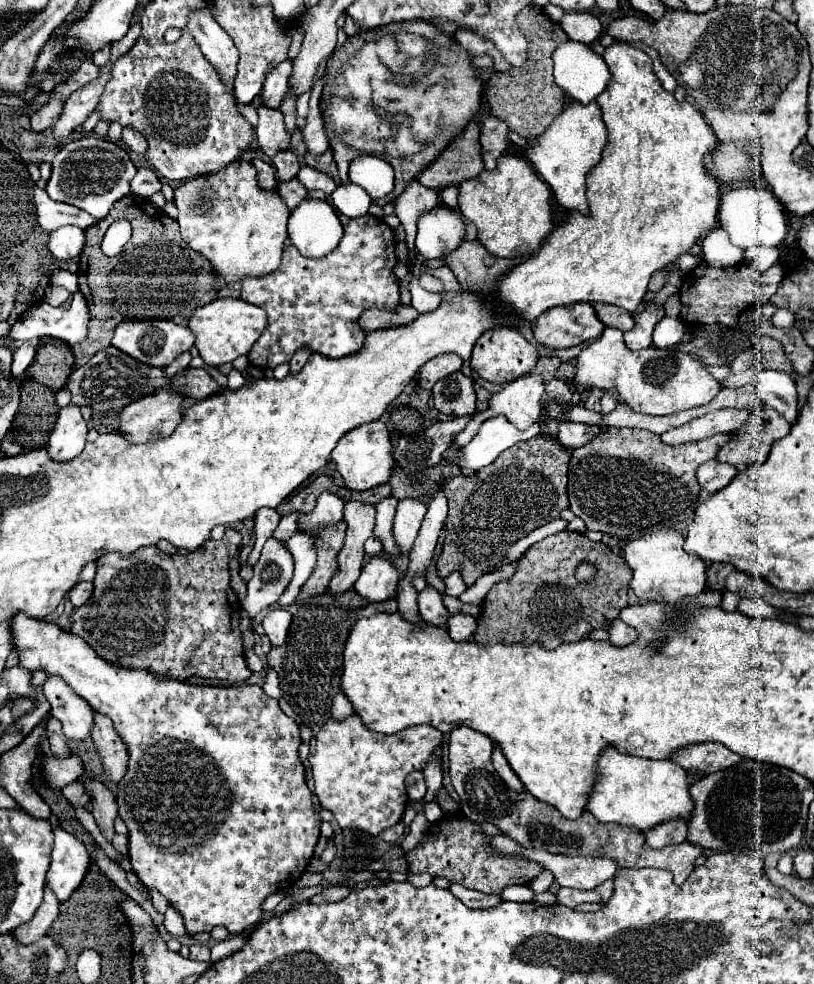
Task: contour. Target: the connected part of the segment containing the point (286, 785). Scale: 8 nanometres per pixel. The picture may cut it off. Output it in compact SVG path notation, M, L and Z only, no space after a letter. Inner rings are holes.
M15 613L11 617L11 639L13 639L13 651L19 655L19 667L23 667L29 673L45 671L47 677L53 677L53 675L61 677L81 699L85 699L93 707L93 711L111 717L117 735L127 745L129 769L119 783L117 805L119 805L119 817L125 821L129 829L129 861L139 881L147 889L159 891L169 901L169 905L181 913L181 917L185 919L185 929L189 937L195 937L197 933L203 933L203 931L211 931L217 925L223 925L225 929L229 929L229 933L237 935L253 927L255 923L259 923L263 915L261 905L267 899L267 895L289 889L291 885L299 881L319 841L319 827L317 827L313 803L311 803L313 793L305 785L305 769L299 759L299 745L301 745L299 725L279 709L277 699L271 699L269 695L265 695L259 685L247 685L247 683L239 687L193 685L187 681L155 675L149 669L129 669L129 667L109 663L101 659L79 635L71 631L63 631L57 623L49 623L49 621L35 619L21 613Z

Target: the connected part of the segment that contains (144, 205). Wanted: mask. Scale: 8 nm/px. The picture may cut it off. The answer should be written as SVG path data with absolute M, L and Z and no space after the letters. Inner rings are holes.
M127 195L115 203L111 213L85 231L87 243L79 261L79 291L87 299L91 321L89 335L83 343L73 347L75 365L87 363L97 351L111 345L113 329L125 319L171 319L187 327L191 313L217 299L221 277L213 271L211 263L193 251L179 233L177 221L167 217L149 199ZM125 217L133 227L133 237L117 257L107 257L101 251L101 239L109 225Z

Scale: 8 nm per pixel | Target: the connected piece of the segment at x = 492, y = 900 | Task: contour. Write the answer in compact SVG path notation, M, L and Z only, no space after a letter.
M451 885L449 891L461 899L467 907L471 909L479 909L479 907L493 907L501 901L499 895L487 895L487 893L481 893L481 891L473 891L473 889L467 889L463 885Z

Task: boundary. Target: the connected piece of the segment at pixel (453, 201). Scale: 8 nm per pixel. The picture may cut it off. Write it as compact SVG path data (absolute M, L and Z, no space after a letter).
M455 185L443 187L439 195L441 195L443 205L447 205L447 207L451 207L451 209L457 209L457 187L455 187Z

